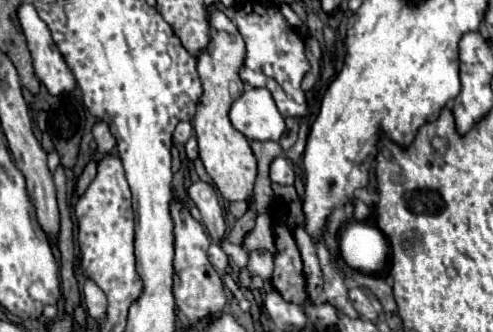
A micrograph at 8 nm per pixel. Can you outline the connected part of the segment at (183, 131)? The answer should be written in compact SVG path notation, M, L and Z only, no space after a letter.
M179 123L175 127L175 133L173 133L173 141L175 143L187 143L187 139L193 135L193 127L191 123Z

